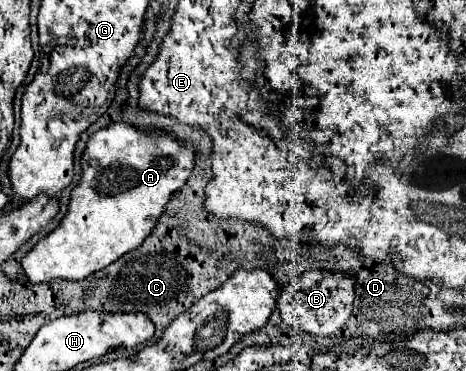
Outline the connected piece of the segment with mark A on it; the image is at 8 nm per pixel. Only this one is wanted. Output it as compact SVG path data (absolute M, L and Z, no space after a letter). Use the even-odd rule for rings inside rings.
M115 122L109 124L107 128L97 130L89 138L87 148L81 156L81 168L83 168L81 180L71 192L69 210L65 218L53 232L41 238L21 258L21 268L27 276L27 282L41 284L41 282L51 282L55 278L83 280L89 274L115 262L123 254L135 250L157 224L157 218L165 210L169 196L175 190L179 190L191 176L193 152L195 152L193 146L181 146L165 134L147 134L123 122Z

